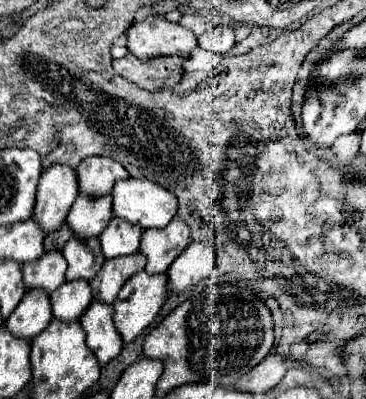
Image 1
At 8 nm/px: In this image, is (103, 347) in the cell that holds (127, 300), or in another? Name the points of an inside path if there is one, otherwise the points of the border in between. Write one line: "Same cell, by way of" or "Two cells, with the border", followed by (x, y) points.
Two cells, with the border (112, 304), (112, 307), (115, 309), (115, 326), (124, 343)

